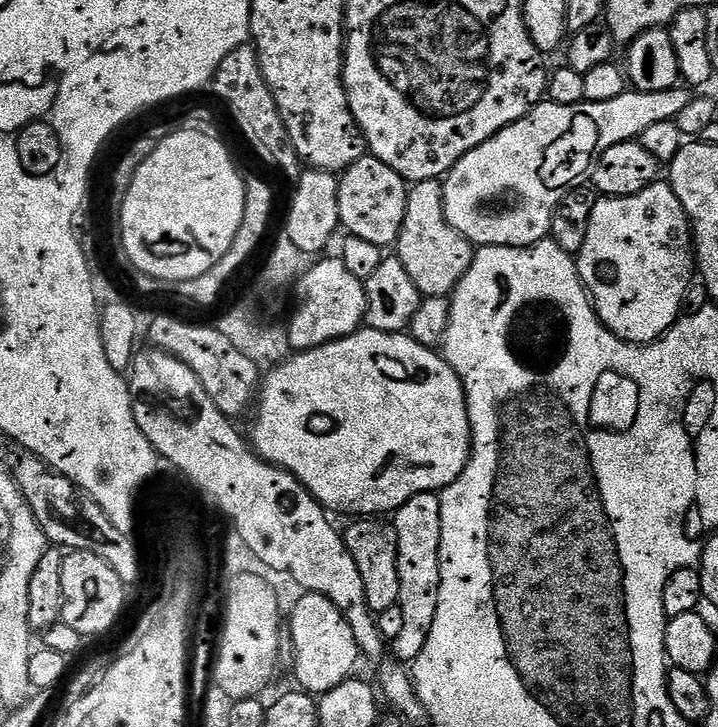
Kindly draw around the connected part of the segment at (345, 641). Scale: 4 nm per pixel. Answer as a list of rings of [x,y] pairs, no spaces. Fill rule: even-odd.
[[[307,594],[295,607],[290,617],[290,627],[294,638],[296,663],[294,674],[301,689],[309,694],[323,694],[334,690],[343,680],[349,679],[356,668],[356,659],[362,653],[354,638],[354,630],[342,618],[342,614],[324,596]]]

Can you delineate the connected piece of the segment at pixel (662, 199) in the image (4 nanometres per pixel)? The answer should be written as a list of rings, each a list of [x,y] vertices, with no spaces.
[[[671,183],[651,184],[633,196],[613,196],[597,199],[594,214],[590,214],[590,230],[586,242],[575,257],[580,281],[588,289],[593,308],[609,332],[629,344],[651,344],[663,337],[680,319],[684,295],[694,283],[694,233],[691,223]]]

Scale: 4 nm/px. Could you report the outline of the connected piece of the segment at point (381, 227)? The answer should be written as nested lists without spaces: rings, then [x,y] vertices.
[[[366,154],[358,162],[354,162],[339,177],[338,214],[341,225],[351,235],[366,238],[366,242],[374,242],[374,246],[387,249],[395,245],[402,231],[402,222],[406,218],[406,202],[409,185],[386,162],[378,157]]]

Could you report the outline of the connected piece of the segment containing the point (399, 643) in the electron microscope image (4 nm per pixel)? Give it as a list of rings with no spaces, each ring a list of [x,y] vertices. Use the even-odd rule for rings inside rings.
[[[420,492],[396,509],[394,523],[398,534],[398,582],[402,610],[402,631],[390,642],[390,652],[397,661],[414,662],[430,638],[434,614],[438,614],[440,593],[440,543],[442,542],[442,510],[440,497],[434,492]]]

